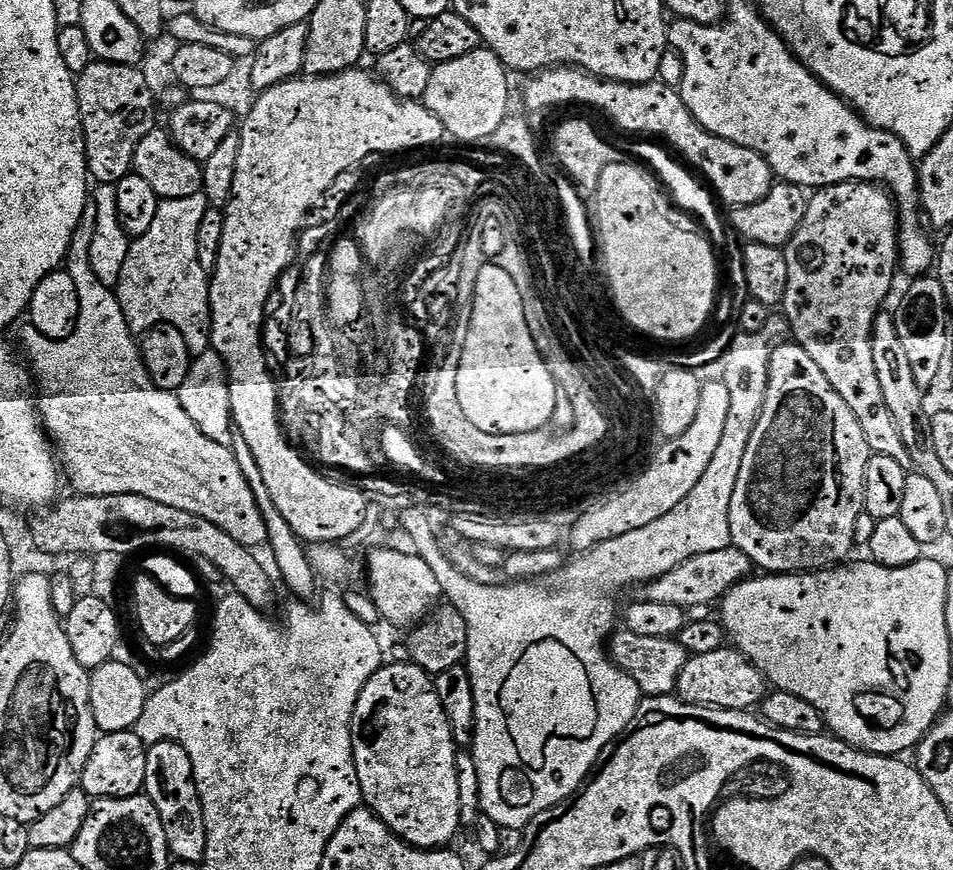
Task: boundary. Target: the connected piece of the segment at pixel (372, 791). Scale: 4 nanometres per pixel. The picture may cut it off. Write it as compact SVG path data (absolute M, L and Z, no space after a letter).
M388 662L375 672L370 678L370 682L366 682L366 686L354 706L354 714L352 715L352 757L354 758L354 766L358 770L360 794L363 803L372 809L374 815L376 815L398 839L406 841L412 848L426 848L429 850L443 849L445 846L451 845L448 843L455 838L456 831L461 831L458 770L455 768L455 756L457 751L458 745L454 742L454 738L450 734L450 722L446 718L446 710L442 710L442 702L438 702L438 694L436 693L436 685L433 677L420 669L418 665L413 663L396 664Z

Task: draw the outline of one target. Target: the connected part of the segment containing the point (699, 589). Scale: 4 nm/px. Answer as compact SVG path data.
M729 546L722 550L714 550L710 554L698 554L686 562L682 562L672 572L651 580L643 589L642 596L643 599L650 602L666 602L666 606L676 604L685 610L700 608L703 604L714 603L713 605L715 605L717 602L723 601L725 594L731 588L749 579L753 572L752 559L739 552L737 548Z

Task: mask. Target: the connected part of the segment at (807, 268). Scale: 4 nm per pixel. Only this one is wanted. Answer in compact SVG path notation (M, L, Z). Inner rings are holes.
M859 182L855 184L835 184L829 188L813 191L808 202L806 218L802 218L802 226L798 228L794 238L784 248L784 253L786 254L786 270L790 270L790 278L786 278L786 298L782 305L782 313L784 312L789 326L792 327L791 339L800 344L802 350L806 350L806 354L810 354L810 358L814 358L818 370L822 370L822 374L826 374L826 382L830 386L834 386L838 398L842 398L842 402L846 402L846 406L850 406L850 414L854 414L854 418L858 418L858 426L862 426L862 435L866 438L869 453L882 458L894 458L894 462L905 466L910 465L910 455L907 454L906 446L903 445L902 438L899 436L898 426L895 425L890 409L886 406L886 401L882 396L882 387L878 382L878 375L874 366L874 350L872 349L872 332L875 330L876 316L882 312L885 307L883 304L887 302L888 295L892 292L892 283L896 280L896 272L898 276L900 262L898 209L891 191L875 182L870 184Z

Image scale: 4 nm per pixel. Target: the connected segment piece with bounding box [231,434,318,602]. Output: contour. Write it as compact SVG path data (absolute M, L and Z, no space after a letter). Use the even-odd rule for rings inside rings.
M233 435L232 453L238 462L238 470L242 470L242 478L246 478L246 486L250 486L250 494L254 494L254 502L258 502L258 514L262 514L262 522L266 526L266 548L272 551L272 560L276 563L276 568L280 571L280 576L284 579L284 584L293 592L295 599L300 602L308 602L313 598L318 585L318 577L312 568L312 563L308 560L306 545L303 540L290 530L286 523L286 518L274 506L274 498L270 498L270 490L266 490L266 482L262 482L262 470L258 470L258 462L254 462L254 454L250 454L250 446L246 446L246 440L240 435Z

